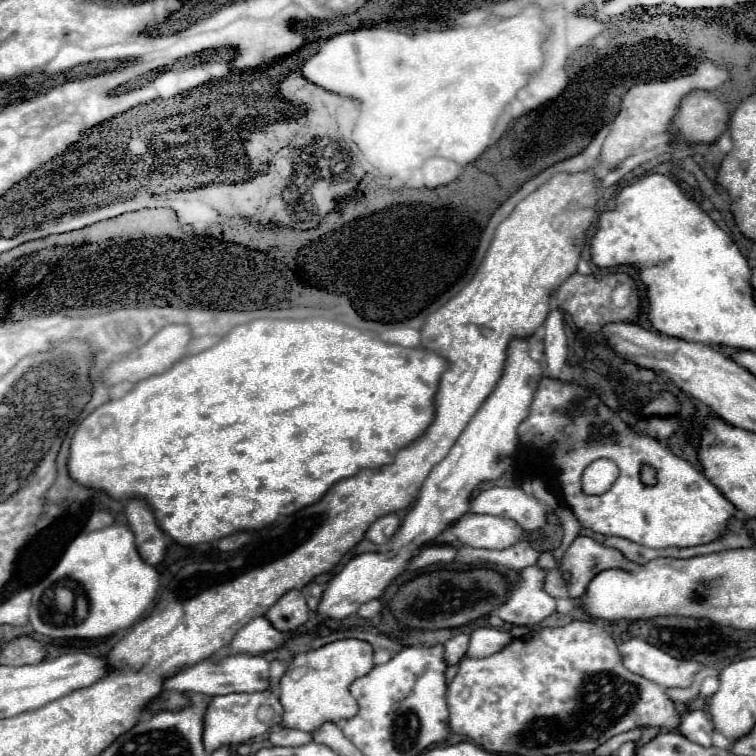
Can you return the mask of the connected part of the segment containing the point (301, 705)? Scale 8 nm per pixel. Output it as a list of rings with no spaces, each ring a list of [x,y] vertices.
[[[343,639],[329,643],[317,651],[295,655],[287,673],[283,675],[277,695],[283,705],[281,727],[301,729],[313,733],[323,723],[339,723],[357,715],[359,705],[349,693],[355,679],[367,675],[373,669],[373,647],[359,639]]]

